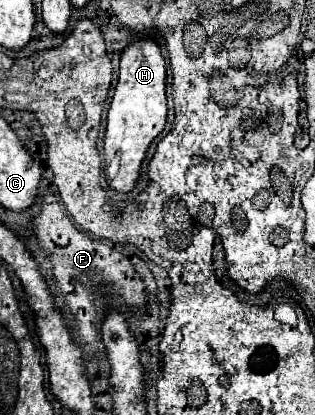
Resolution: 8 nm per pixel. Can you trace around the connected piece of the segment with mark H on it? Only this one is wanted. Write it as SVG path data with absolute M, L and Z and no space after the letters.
M152 37L132 41L120 55L118 83L106 117L104 133L104 153L106 161L112 161L114 153L120 151L120 169L110 187L116 191L130 191L138 179L140 165L146 157L150 143L160 135L166 125L166 65L158 43Z

